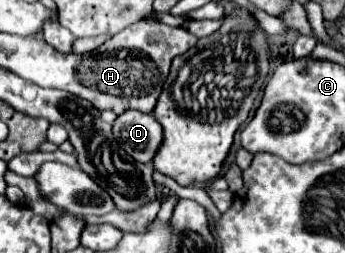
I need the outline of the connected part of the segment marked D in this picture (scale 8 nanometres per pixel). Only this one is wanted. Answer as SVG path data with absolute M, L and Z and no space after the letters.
M128 109L112 123L118 145L136 161L150 163L162 143L162 127L150 113Z

